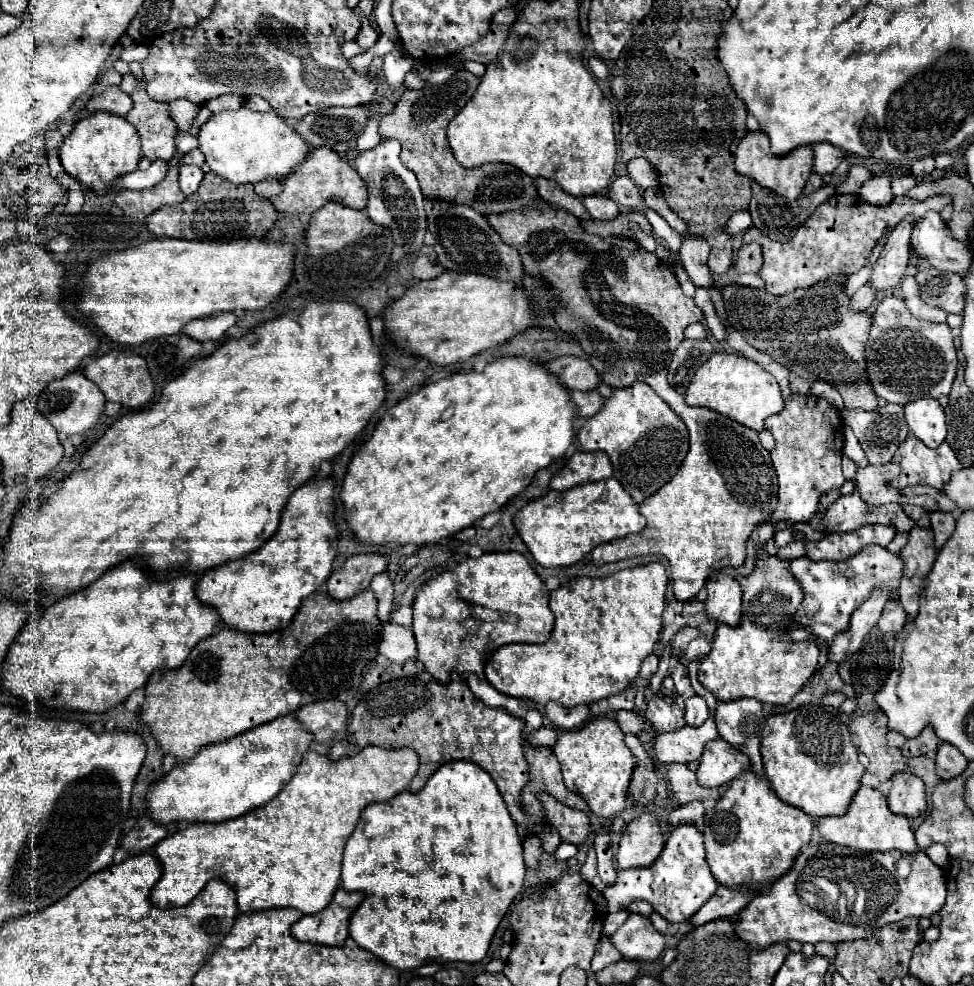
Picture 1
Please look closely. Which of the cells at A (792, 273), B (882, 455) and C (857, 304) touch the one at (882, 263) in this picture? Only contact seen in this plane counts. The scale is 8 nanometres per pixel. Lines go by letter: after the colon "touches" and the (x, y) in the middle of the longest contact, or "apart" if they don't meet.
A: touches (901, 222)
B: apart
C: touches (872, 287)

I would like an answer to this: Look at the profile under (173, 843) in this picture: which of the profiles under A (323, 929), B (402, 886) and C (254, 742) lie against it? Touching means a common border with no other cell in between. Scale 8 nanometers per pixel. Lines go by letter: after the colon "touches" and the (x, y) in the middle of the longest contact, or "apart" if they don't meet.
A: touches (325, 906)
B: touches (355, 826)
C: touches (256, 807)

